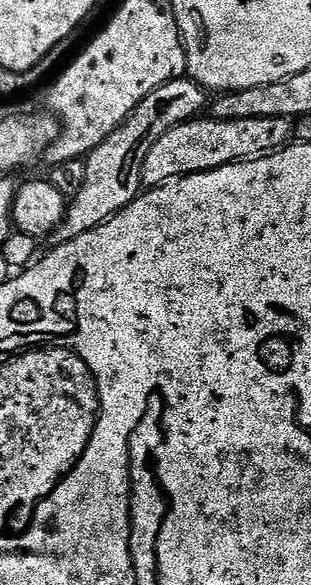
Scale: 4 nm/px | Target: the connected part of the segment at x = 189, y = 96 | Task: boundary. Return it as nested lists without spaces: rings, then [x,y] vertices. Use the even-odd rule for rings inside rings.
[[[178,77],[167,81],[167,85],[159,85],[155,93],[143,97],[139,105],[107,137],[91,154],[86,155],[85,180],[77,195],[72,196],[71,202],[65,208],[63,221],[54,229],[51,239],[54,244],[66,243],[75,237],[83,237],[91,229],[95,229],[100,223],[105,223],[113,215],[118,215],[128,203],[133,202],[142,194],[141,166],[151,153],[151,145],[163,137],[173,127],[188,123],[190,119],[196,119],[206,110],[207,92],[204,87],[193,82],[188,77]]]

